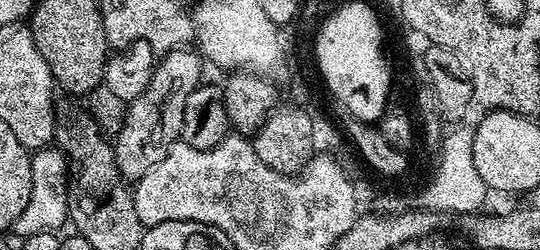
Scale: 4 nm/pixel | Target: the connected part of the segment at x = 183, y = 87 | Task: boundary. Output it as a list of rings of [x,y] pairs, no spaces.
[[[183,46],[169,51],[157,62],[150,77],[150,85],[146,85],[144,92],[135,101],[127,104],[119,131],[114,135],[116,164],[125,180],[141,179],[178,142],[186,113],[186,101],[190,101],[190,93],[201,86],[200,74],[204,67],[206,63],[199,50]]]

